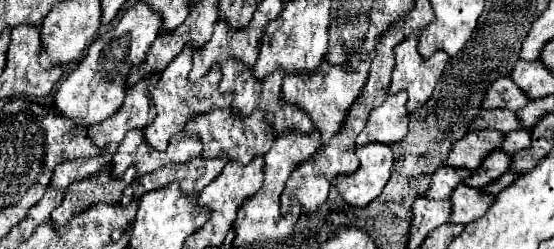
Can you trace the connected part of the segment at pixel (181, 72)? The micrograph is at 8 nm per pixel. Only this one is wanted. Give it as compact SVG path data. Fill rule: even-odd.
M190 46L186 50L182 50L182 54L178 54L168 66L166 70L160 74L160 80L158 84L150 90L150 98L152 98L152 104L156 108L156 118L150 126L146 126L144 134L146 134L146 140L152 148L156 150L166 150L168 146L168 140L182 132L182 126L186 126L186 122L196 116L196 114L202 114L206 110L212 110L214 106L226 102L226 106L230 106L230 98L232 94L222 94L218 90L218 82L220 82L220 66L214 66L214 70L210 70L210 74L206 74L206 78L202 78L202 82L190 82L188 80L188 74L192 70L192 50Z

